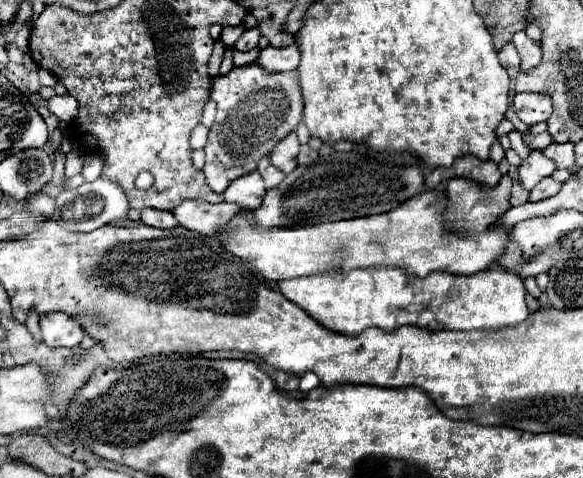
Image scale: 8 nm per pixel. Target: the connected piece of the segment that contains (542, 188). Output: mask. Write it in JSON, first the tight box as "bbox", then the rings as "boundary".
{"bbox":[530,178,562,202],"boundary":[[[544,178],[532,192],[530,192],[530,202],[538,202],[538,200],[546,200],[554,194],[558,194],[558,190],[562,188],[560,182],[556,182],[554,178]]]}

